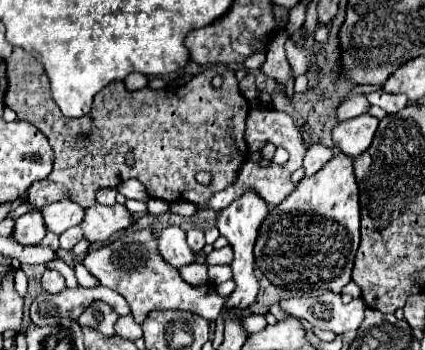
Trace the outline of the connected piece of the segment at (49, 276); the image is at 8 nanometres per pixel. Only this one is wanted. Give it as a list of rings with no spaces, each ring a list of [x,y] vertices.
[[[47,269],[43,273],[43,289],[47,293],[59,293],[59,291],[63,291],[63,287],[65,287],[65,279],[59,271],[49,271]]]

